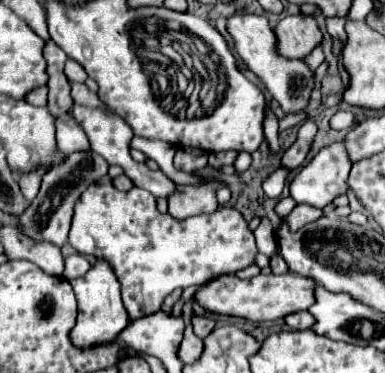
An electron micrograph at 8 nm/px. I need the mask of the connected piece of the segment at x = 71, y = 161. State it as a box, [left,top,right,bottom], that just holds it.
[19,151,109,247]

